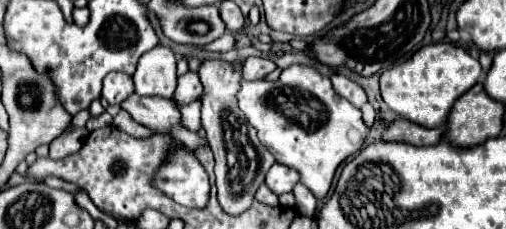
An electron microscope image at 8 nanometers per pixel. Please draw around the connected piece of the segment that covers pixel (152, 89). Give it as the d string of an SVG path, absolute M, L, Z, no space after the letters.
M159 45L141 55L137 71L133 75L137 95L157 95L171 99L177 87L177 61L169 47Z

